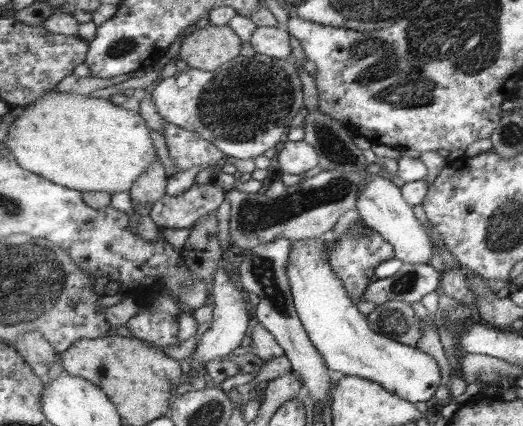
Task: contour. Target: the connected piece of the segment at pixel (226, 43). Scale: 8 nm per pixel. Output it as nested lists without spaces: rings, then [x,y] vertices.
[[[206,25],[199,29],[195,26],[195,30],[187,34],[187,37],[181,41],[179,48],[179,58],[188,64],[188,67],[212,71],[221,68],[223,64],[233,61],[235,57],[240,55],[241,37],[237,36],[233,29],[227,25]]]

